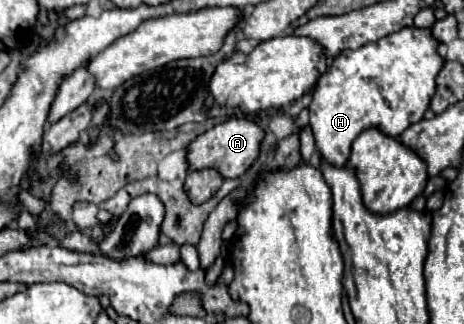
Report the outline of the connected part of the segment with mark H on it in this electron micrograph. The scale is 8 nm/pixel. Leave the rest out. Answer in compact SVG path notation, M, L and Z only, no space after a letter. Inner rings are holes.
M403 28L395 34L389 34L377 42L369 42L359 50L343 50L321 76L313 90L313 100L309 106L311 128L315 136L315 146L321 158L331 166L345 166L351 142L369 128L379 128L385 136L397 138L411 124L419 122L429 110L431 96L435 94L435 78L443 66L443 58L437 54L437 40L427 28Z

